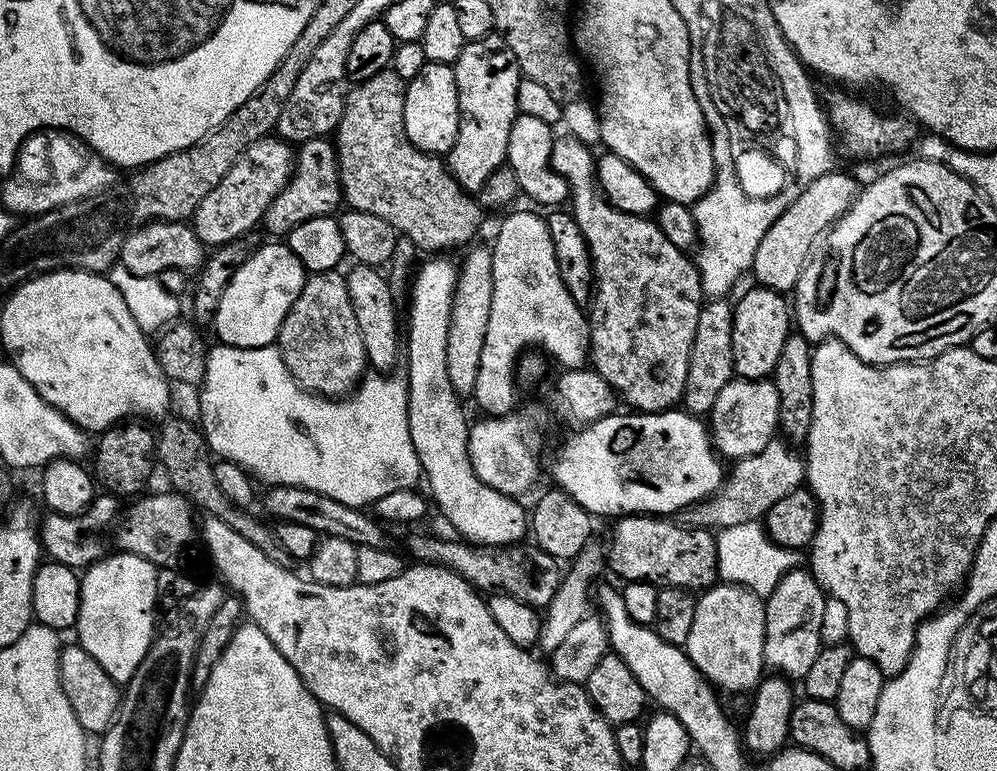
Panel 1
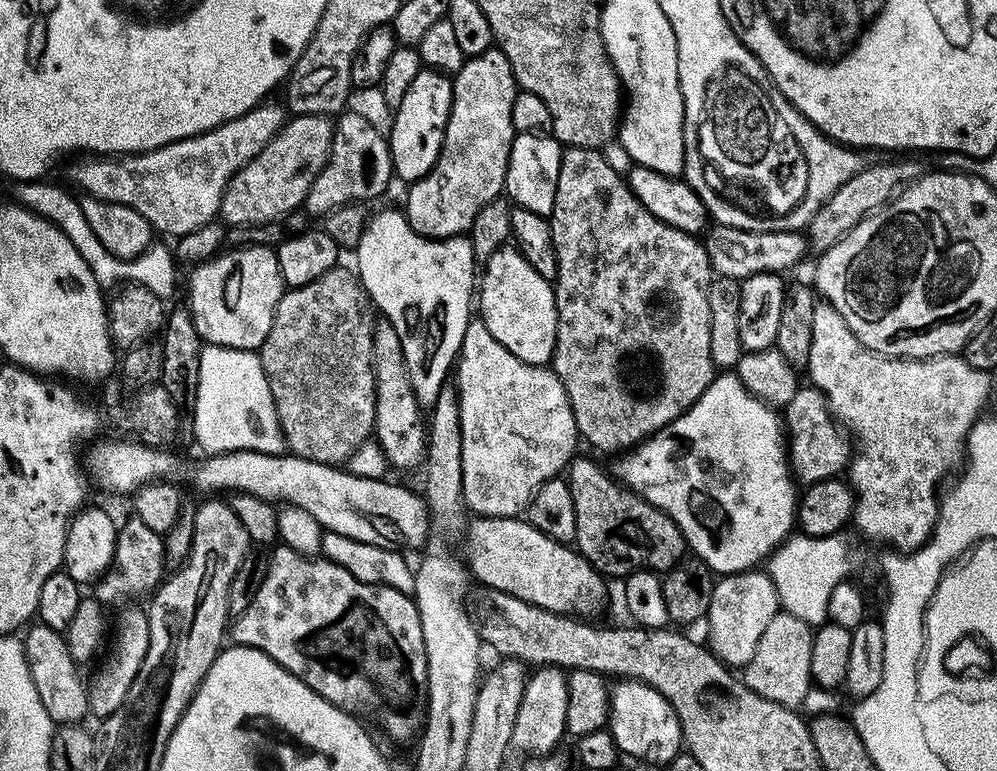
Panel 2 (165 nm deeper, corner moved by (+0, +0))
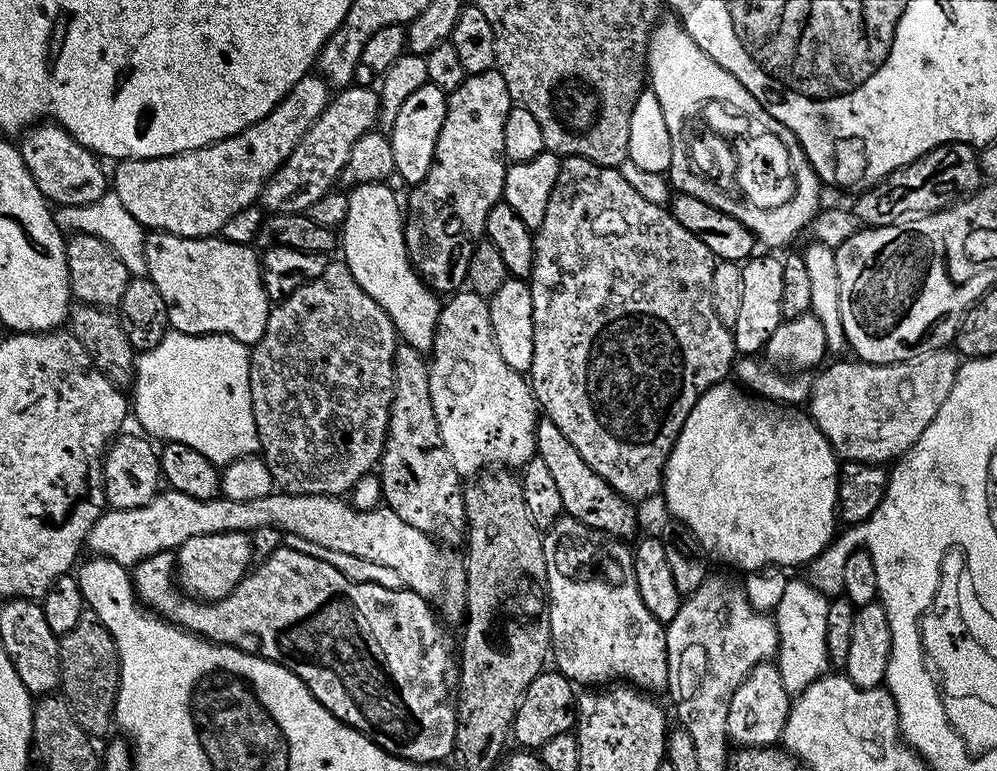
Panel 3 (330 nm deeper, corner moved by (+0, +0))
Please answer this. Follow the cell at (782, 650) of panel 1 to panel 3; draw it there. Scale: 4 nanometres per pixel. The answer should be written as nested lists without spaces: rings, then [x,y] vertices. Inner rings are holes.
[[[765,662],[754,666],[750,674],[734,690],[734,698],[730,698],[728,711],[729,741],[744,740],[748,746],[772,746],[784,735],[784,726],[788,711],[792,709],[792,700],[786,686],[782,686],[782,674],[775,663]]]

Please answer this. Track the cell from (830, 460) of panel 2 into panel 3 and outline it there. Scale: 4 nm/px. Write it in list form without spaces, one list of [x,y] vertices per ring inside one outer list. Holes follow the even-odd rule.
[[[945,346],[927,352],[915,360],[903,360],[893,364],[865,364],[852,360],[840,360],[832,365],[829,363],[819,369],[816,374],[818,376],[815,375],[812,380],[806,411],[818,426],[818,430],[822,430],[841,461],[857,460],[863,464],[884,466],[907,456],[926,430],[926,426],[934,422],[934,414],[942,410],[942,402],[946,402],[946,394],[950,394],[954,386],[962,357],[959,352]]]

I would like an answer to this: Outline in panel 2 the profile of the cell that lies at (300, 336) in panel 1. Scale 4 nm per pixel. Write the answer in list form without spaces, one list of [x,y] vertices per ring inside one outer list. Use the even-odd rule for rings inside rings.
[[[337,266],[329,270],[326,274],[322,274],[322,278],[314,278],[314,282],[306,282],[306,286],[298,286],[297,288],[288,288],[285,291],[284,296],[278,302],[276,307],[276,313],[274,314],[274,322],[270,326],[270,334],[266,334],[266,338],[260,344],[258,349],[258,355],[262,362],[262,370],[266,374],[266,382],[270,386],[270,394],[274,398],[274,406],[276,407],[276,413],[278,414],[278,422],[280,423],[280,429],[284,435],[284,442],[287,451],[293,456],[301,456],[302,458],[310,458],[314,462],[322,462],[323,464],[334,464],[337,466],[343,465],[345,462],[352,459],[352,456],[358,451],[363,444],[369,443],[370,437],[373,435],[376,419],[374,418],[374,402],[376,401],[376,387],[374,386],[374,326],[376,325],[377,317],[374,315],[374,305],[368,298],[368,292],[360,284],[357,273],[349,270],[347,272],[344,266]]]

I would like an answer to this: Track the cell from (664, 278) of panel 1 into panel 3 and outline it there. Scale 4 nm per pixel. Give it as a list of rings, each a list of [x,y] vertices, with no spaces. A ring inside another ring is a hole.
[[[565,156],[558,170],[558,182],[550,190],[550,202],[546,202],[546,214],[542,217],[542,226],[534,229],[534,266],[530,277],[532,289],[532,313],[534,314],[534,362],[530,373],[532,393],[536,395],[537,405],[543,415],[570,438],[574,450],[582,454],[584,461],[603,480],[627,500],[639,502],[648,500],[661,491],[664,483],[664,467],[672,452],[674,442],[698,398],[708,388],[729,379],[738,353],[729,328],[718,322],[714,314],[712,301],[712,283],[714,266],[717,259],[706,246],[678,218],[674,218],[665,205],[646,202],[626,178],[622,178],[619,168],[607,168],[590,162],[586,158]]]

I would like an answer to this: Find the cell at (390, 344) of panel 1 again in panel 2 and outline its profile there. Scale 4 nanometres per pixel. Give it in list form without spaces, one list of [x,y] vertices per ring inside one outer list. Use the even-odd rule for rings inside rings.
[[[377,319],[374,326],[374,386],[376,401],[374,402],[375,443],[384,452],[384,459],[396,468],[421,467],[426,451],[426,420],[420,412],[422,405],[414,394],[414,386],[410,382],[410,370],[406,370],[406,354],[402,354],[402,338],[398,338],[398,330],[390,326],[386,319]]]

